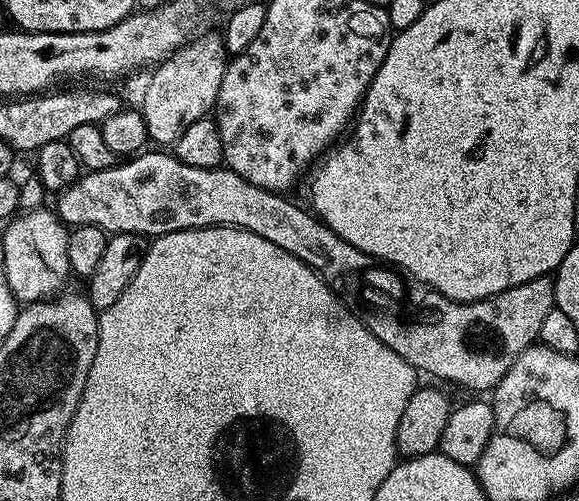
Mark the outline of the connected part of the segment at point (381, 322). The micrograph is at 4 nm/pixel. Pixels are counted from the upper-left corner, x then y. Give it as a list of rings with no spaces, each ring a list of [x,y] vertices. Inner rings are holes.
[[[147,149],[142,153],[136,154],[134,157],[128,158],[126,161],[116,162],[115,166],[109,169],[87,171],[86,173],[80,174],[76,183],[58,196],[59,207],[57,206],[57,214],[59,218],[71,227],[97,225],[102,231],[106,231],[111,235],[137,233],[138,235],[145,235],[148,237],[158,237],[160,235],[168,235],[169,233],[177,233],[178,231],[187,231],[191,227],[240,227],[243,231],[257,233],[257,237],[265,237],[265,241],[271,241],[273,245],[279,245],[281,249],[285,249],[285,253],[293,253],[293,257],[297,257],[302,263],[307,263],[327,282],[328,287],[335,289],[338,288],[338,283],[343,283],[341,298],[343,302],[347,304],[348,309],[351,310],[382,343],[389,345],[389,349],[393,349],[393,353],[397,353],[410,367],[415,368],[416,372],[423,374],[424,371],[427,375],[436,375],[439,379],[448,379],[449,382],[456,383],[459,387],[468,387],[471,391],[490,392],[494,389],[501,381],[501,377],[505,377],[505,373],[509,373],[513,361],[517,361],[519,354],[525,349],[532,347],[536,340],[538,340],[539,334],[541,333],[541,321],[545,321],[545,316],[556,306],[555,280],[551,275],[533,277],[533,281],[525,281],[513,289],[505,289],[501,293],[489,296],[487,299],[478,299],[472,303],[458,303],[449,297],[445,297],[440,291],[435,291],[432,287],[427,287],[425,284],[420,283],[418,279],[404,277],[402,274],[392,270],[390,266],[376,261],[373,256],[361,253],[361,249],[357,249],[349,241],[345,241],[341,238],[332,227],[328,227],[327,224],[323,222],[322,218],[316,217],[308,208],[307,212],[305,208],[298,207],[295,203],[290,203],[290,201],[287,200],[288,196],[286,194],[278,191],[266,191],[263,187],[253,185],[249,181],[245,181],[245,177],[233,173],[226,166],[214,167],[213,169],[197,169],[193,165],[185,165],[173,153],[167,152],[166,155],[163,151],[166,150]]]

